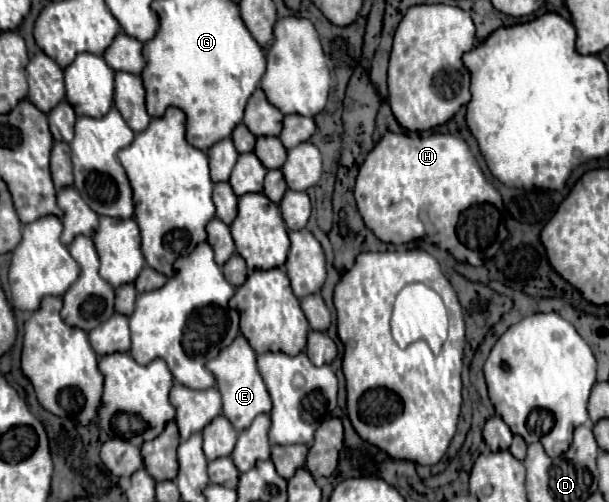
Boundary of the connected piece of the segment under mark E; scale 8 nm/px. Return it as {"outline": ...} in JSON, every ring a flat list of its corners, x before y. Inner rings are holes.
{"outline":[[237,336,229,346,225,346,225,350,221,350,221,354,217,354,217,358,209,360,205,364,205,368,217,380,217,388,223,396,223,416,229,418,229,422,233,424,233,428,237,432,245,430,257,414,271,412,271,398,269,398,269,392,263,384,263,378,257,370,255,352,243,336]]}

